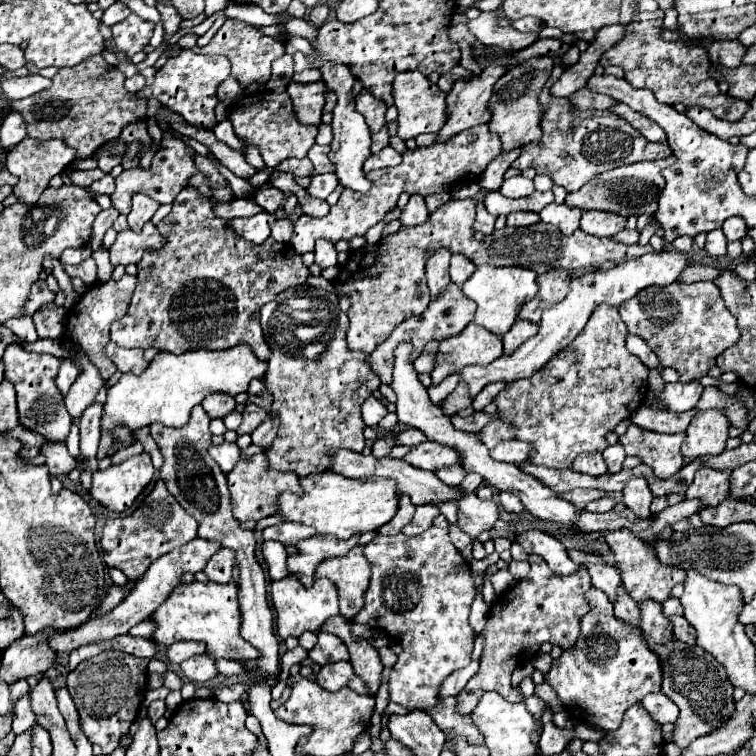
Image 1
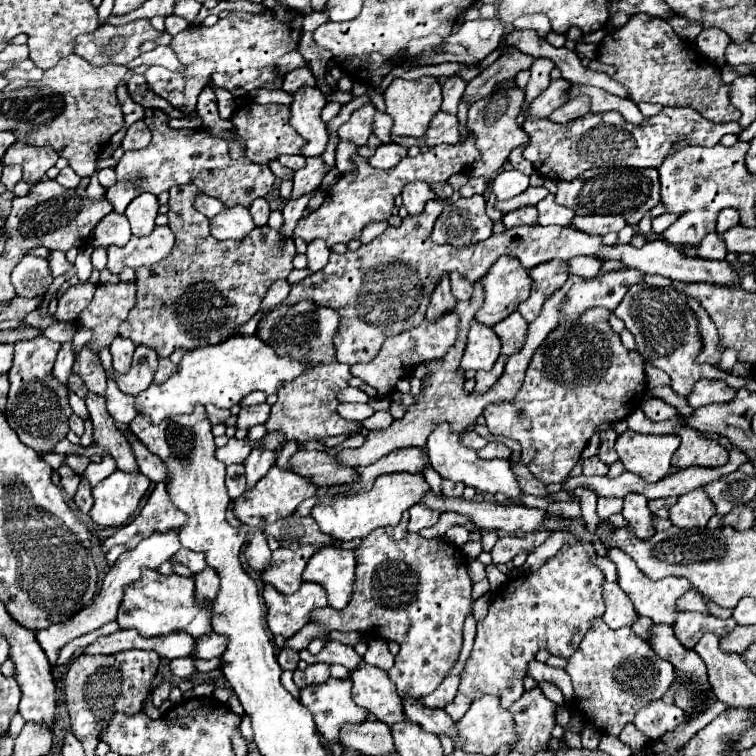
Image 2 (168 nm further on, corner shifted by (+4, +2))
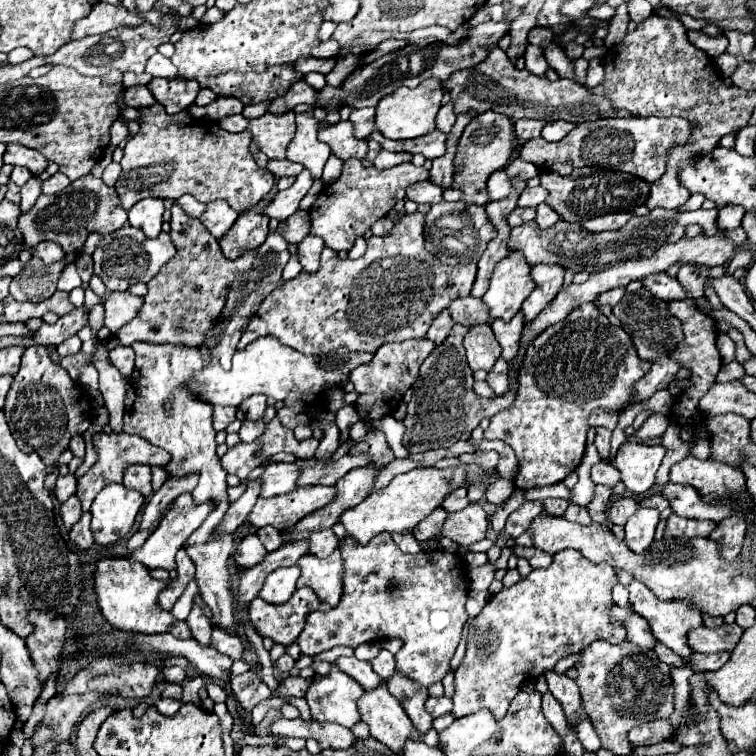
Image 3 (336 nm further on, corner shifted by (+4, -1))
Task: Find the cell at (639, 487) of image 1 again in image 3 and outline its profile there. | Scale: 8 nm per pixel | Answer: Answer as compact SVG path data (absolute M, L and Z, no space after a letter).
M638 508L638 512L626 524L626 544L632 552L642 554L654 542L654 530L658 526L658 512L652 508Z

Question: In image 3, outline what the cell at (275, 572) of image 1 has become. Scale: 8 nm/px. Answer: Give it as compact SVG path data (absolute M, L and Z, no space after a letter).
M248 534L240 540L240 544L236 546L234 552L234 560L240 568L252 568L256 564L260 564L266 556L266 548L262 546L262 542L258 540L256 534Z

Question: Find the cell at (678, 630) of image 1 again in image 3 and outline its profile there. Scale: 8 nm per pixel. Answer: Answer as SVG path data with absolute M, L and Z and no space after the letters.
M722 624L718 628L694 628L688 632L688 644L694 652L712 654L712 652L732 652L742 636L742 628L738 624Z

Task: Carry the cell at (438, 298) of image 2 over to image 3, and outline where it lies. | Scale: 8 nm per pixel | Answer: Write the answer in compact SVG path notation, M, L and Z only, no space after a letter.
M444 310L444 312L432 322L426 338L432 340L436 346L440 346L440 344L448 338L448 334L450 334L450 330L452 330L452 324L454 324L454 322L452 322L452 318L450 318L450 312Z

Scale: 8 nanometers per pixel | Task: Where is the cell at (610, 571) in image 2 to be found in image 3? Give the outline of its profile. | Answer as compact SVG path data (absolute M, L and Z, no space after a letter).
M616 584L614 586L614 602L626 610L632 610L630 606L630 600L628 600L628 590L622 586L622 584Z

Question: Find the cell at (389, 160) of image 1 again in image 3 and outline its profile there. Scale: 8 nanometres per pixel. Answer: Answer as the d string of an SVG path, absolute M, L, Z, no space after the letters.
M380 150L380 154L374 160L374 166L380 168L380 170L386 170L386 168L392 168L392 166L398 166L398 164L404 164L404 162L410 162L410 160L412 160L412 154L406 154L406 152L394 154L394 152L388 152L388 150Z

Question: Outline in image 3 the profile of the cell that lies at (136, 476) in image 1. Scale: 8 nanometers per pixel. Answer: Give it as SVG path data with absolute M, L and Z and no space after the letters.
M108 484L92 502L92 534L96 544L108 546L124 538L144 504L140 492L126 488L124 484Z

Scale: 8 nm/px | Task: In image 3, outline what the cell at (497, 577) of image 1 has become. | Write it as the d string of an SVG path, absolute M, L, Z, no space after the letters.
M470 592L470 596L468 596L468 604L466 604L466 612L468 612L468 616L474 618L474 616L484 608L484 604L488 602L488 598L490 598L488 592Z

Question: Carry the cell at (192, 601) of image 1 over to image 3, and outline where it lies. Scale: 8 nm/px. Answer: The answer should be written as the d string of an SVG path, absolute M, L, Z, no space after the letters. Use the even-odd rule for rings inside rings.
M100 556L96 562L94 572L94 592L98 596L98 608L102 616L116 628L128 630L128 632L142 632L142 634L160 634L168 632L176 638L190 638L190 630L186 622L174 620L170 612L164 612L156 600L158 594L166 588L168 582L160 582L150 576L148 568L140 562L132 562L122 556ZM160 628L172 628L172 630L160 630Z

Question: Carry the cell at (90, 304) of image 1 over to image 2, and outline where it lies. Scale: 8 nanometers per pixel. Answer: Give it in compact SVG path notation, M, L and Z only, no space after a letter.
M118 281L116 285L98 285L92 301L76 319L76 329L92 331L88 347L98 353L104 347L110 347L118 335L118 327L136 303L134 283Z

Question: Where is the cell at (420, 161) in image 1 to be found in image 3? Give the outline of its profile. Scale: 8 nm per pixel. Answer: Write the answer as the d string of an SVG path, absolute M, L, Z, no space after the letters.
M346 160L342 176L334 184L324 186L312 204L310 234L320 236L324 244L336 252L350 250L354 240L364 236L364 232L370 230L376 220L384 218L394 204L406 196L406 188L420 180L428 180L428 170L424 166L418 168L414 164L400 164L388 170L378 170L374 166L364 168L360 160Z

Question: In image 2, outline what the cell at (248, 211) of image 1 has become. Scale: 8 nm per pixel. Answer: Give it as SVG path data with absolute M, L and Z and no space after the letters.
M200 193L200 197L196 199L196 209L198 209L200 213L204 213L208 219L212 219L212 217L218 215L220 211L224 211L226 205L224 205L222 201L218 201L218 199L212 199L212 197L206 197L206 195Z

